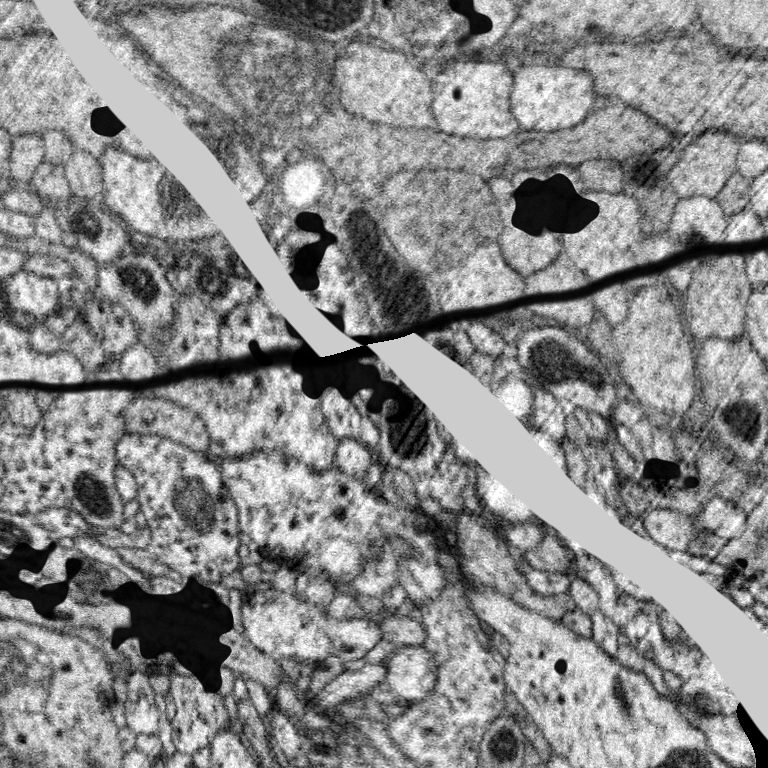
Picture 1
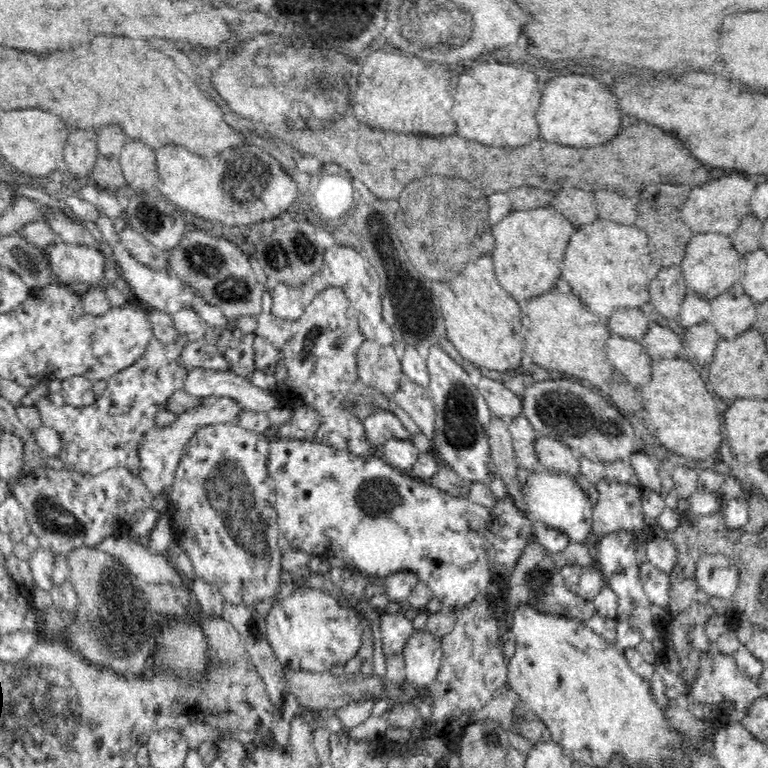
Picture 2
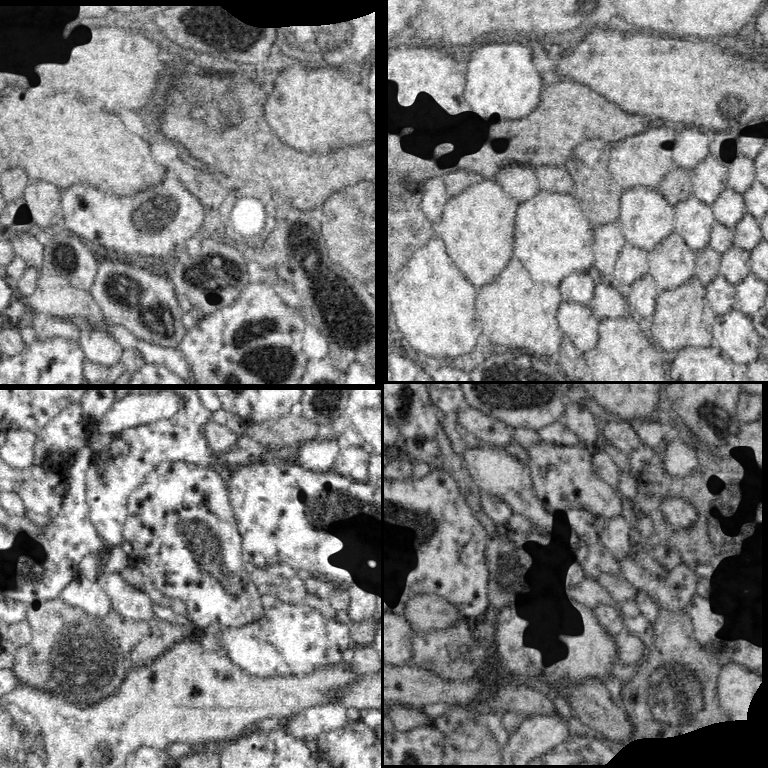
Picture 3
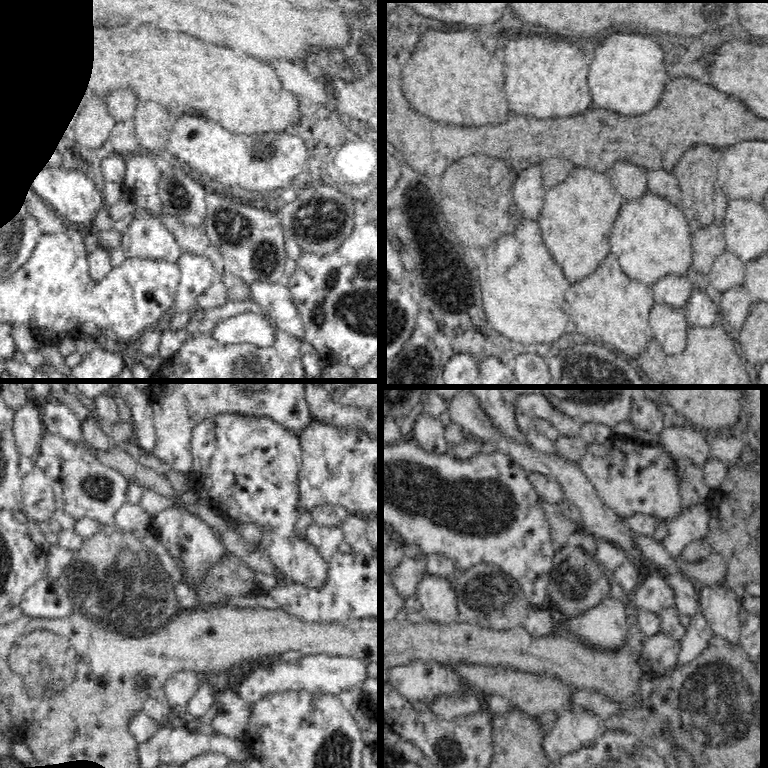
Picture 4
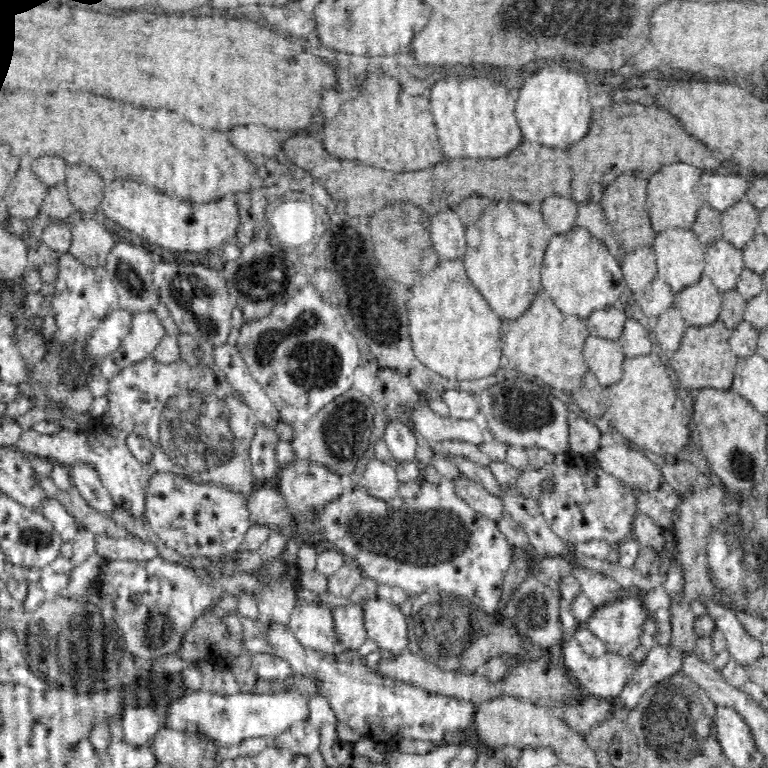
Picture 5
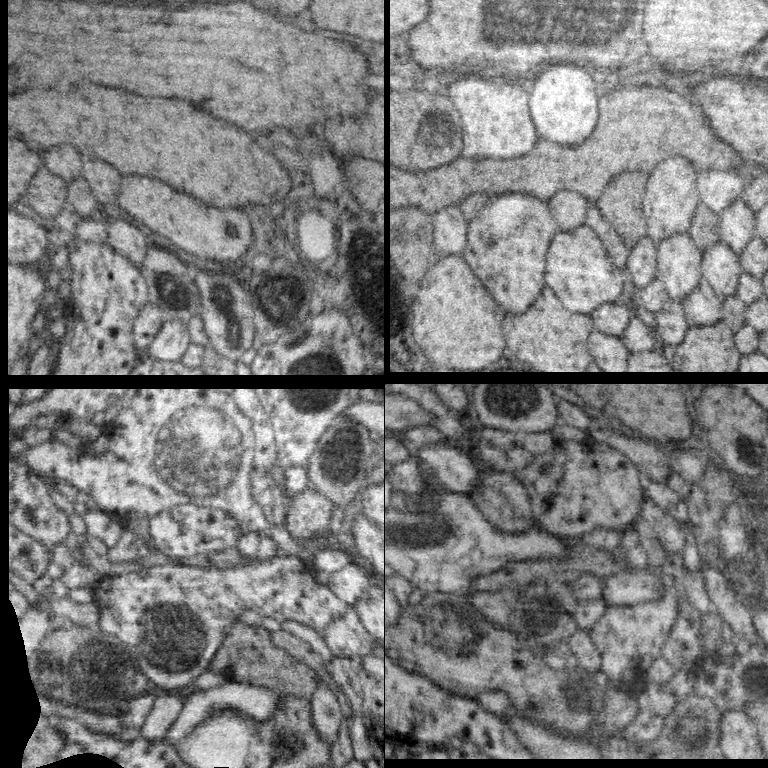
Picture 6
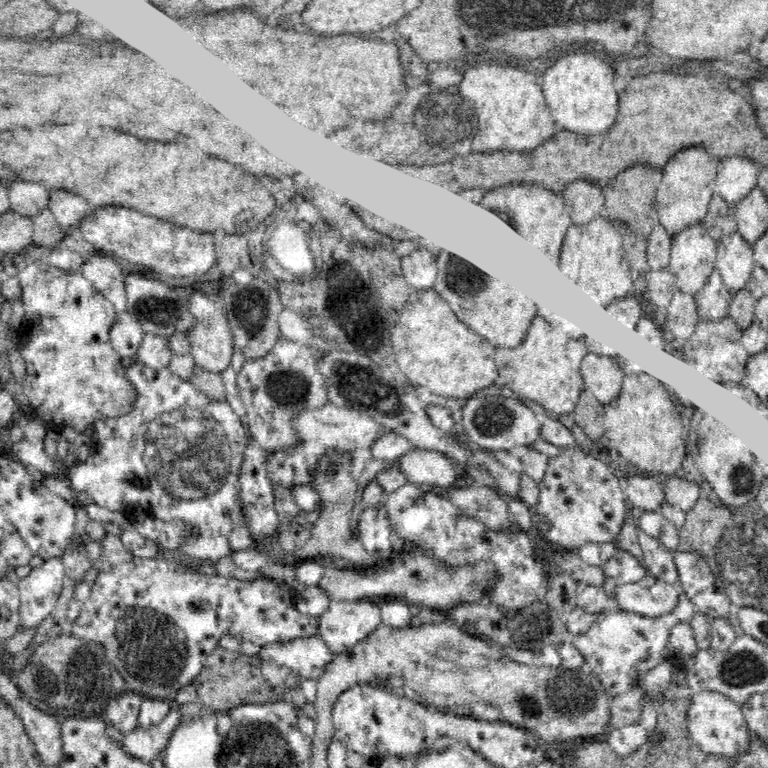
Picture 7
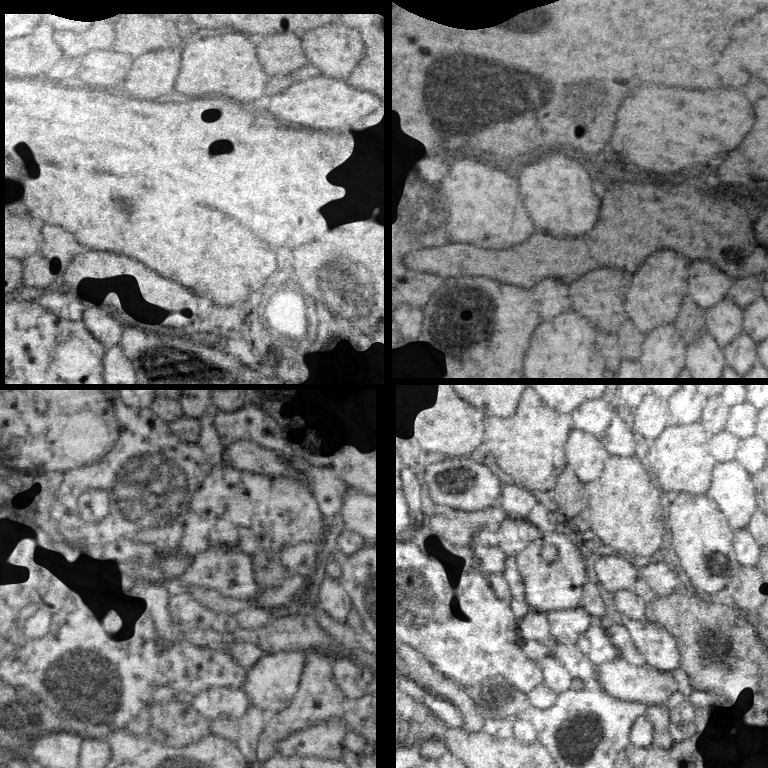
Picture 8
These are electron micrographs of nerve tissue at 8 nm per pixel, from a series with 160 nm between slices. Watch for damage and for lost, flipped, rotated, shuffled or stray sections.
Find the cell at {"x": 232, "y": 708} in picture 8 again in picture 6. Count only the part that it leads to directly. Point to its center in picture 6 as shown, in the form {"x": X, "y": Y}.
{"x": 350, "y": 636}

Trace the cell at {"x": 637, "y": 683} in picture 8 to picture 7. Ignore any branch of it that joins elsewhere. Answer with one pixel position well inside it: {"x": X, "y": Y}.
{"x": 651, "y": 597}

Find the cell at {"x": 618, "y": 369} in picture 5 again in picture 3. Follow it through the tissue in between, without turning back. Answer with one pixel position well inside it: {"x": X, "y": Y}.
{"x": 578, "y": 321}

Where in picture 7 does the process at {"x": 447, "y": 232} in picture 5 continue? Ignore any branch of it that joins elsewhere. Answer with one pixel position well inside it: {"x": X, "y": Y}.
{"x": 420, "y": 267}

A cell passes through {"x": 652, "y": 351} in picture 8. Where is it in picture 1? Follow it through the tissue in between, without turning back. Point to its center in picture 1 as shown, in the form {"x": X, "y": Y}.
{"x": 697, "y": 227}

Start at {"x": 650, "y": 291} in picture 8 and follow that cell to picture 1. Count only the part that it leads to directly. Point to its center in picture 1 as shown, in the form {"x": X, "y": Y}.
{"x": 705, "y": 167}

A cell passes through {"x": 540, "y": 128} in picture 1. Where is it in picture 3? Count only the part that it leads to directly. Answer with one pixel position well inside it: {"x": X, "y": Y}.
{"x": 500, "y": 82}

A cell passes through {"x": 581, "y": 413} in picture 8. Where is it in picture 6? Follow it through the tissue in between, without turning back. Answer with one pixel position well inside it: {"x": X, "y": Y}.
{"x": 612, "y": 319}

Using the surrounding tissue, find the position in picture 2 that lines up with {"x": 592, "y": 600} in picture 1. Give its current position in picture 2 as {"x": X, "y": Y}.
{"x": 617, "y": 599}

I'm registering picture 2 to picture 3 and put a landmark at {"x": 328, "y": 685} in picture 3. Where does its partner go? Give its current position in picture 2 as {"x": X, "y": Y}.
{"x": 345, "y": 686}

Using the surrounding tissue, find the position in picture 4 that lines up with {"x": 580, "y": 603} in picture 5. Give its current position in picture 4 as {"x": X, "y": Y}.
{"x": 623, "y": 581}

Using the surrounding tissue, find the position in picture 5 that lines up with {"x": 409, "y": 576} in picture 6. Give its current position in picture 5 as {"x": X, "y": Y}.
{"x": 409, "y": 584}

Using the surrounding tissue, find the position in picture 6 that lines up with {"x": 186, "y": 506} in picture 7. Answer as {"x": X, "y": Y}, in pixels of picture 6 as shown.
{"x": 194, "y": 504}

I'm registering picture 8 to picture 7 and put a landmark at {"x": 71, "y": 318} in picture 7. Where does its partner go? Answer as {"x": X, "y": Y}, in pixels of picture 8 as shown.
{"x": 55, "y": 356}

